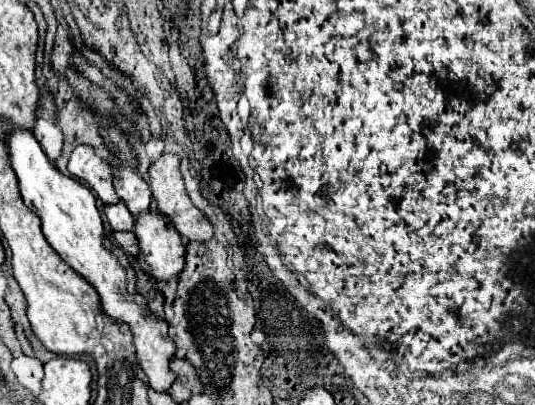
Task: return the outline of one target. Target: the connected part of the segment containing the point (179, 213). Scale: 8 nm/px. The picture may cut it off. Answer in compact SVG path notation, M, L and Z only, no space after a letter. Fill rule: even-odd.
M163 153L157 161L151 163L149 167L149 187L153 191L153 197L157 199L157 211L165 213L171 223L177 227L177 231L187 239L187 241L209 241L213 237L213 225L205 217L203 211L199 211L187 191L185 191L185 181L179 171L179 155L173 153Z

